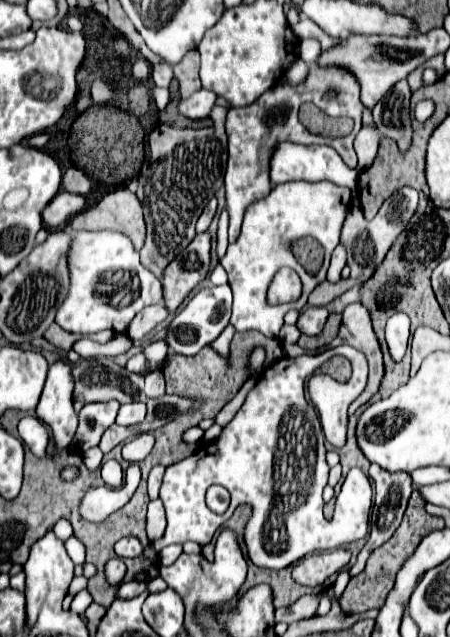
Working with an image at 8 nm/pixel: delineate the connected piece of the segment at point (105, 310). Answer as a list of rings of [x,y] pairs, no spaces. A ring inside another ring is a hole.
[[[75,231],[73,233],[73,251],[69,253],[69,275],[71,275],[71,291],[69,299],[61,305],[61,311],[57,311],[57,323],[71,333],[97,333],[103,329],[111,329],[115,333],[125,333],[133,317],[155,303],[163,303],[163,285],[161,281],[149,273],[139,259],[139,253],[135,251],[129,237],[117,231]],[[109,273],[133,273],[133,283],[129,283],[129,293],[123,295],[121,289],[115,287],[115,295],[101,293],[99,285],[103,277]]]

